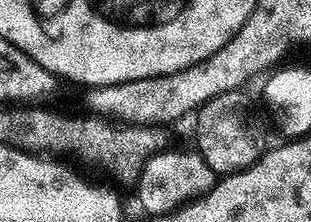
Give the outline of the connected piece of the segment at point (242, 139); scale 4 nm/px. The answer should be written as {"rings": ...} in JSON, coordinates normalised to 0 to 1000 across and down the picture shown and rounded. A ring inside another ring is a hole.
{"rings":[[[772,401],[711,419],[685,437],[656,482],[643,482],[627,536],[624,676],[685,761],[695,793],[743,788],[752,770],[785,770],[814,743],[846,685],[862,676],[859,590],[839,541],[820,523],[807,464],[794,450],[791,405]]]}

